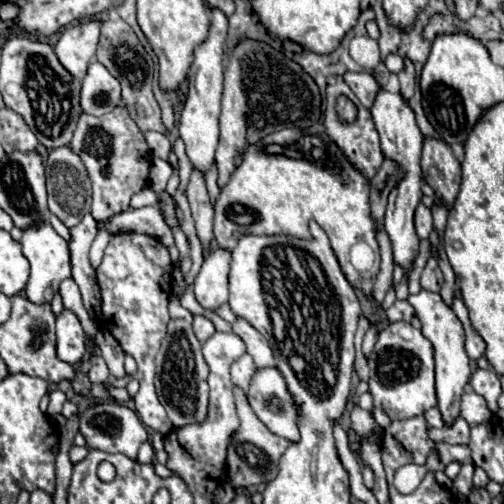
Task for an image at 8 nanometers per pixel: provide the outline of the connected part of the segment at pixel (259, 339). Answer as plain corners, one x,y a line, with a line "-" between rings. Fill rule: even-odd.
236,316
236,320
232,322
232,330
234,330
234,334
238,334
244,340
244,344
248,348
248,354
254,358
258,368
276,366
274,358
272,358
272,350
268,346
268,340
250,322

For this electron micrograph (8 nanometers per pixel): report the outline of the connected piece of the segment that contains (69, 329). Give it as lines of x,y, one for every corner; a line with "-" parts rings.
62,310
56,320
56,348
60,360
76,364
86,356
86,334
72,310

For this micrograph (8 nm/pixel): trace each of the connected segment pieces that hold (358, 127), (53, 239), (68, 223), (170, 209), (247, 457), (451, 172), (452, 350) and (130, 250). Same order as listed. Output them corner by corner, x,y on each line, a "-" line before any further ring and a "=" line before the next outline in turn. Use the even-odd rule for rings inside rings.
334,76
334,82
330,82
330,84
326,86
326,100
328,100
328,104
326,104
326,114
324,114
326,134
336,142
336,146
344,152
344,156
352,162
352,166
354,166
362,176
366,176
366,180
372,180
374,174
376,174
376,170
380,168
380,164
382,164
382,160
384,160
384,154
382,154
382,148
380,148
380,138
378,138
376,128
374,128
370,110
364,108
364,106
356,100
356,94
348,88
348,84
344,82
342,76
-
340,94
348,96
354,104
358,104
358,122
354,122
354,124
342,124
342,122
338,120
336,110
334,110
334,104
336,104
336,98
338,98
=
40,222
40,224
28,226
24,230
24,236
22,236
20,244
22,244
24,256
30,262
30,280
26,284
26,296
28,296
28,300
32,300
36,304
50,302
52,294
58,290
58,284
64,278
68,278
70,272
72,272
68,242
56,234
56,230
52,228
50,222
=
62,146
48,154
44,166
46,166
46,188
48,188
50,212
58,216
66,228
80,224
82,216
90,212
90,194
92,194
90,180
88,180
82,160
68,146
=
164,190
164,192
158,194
158,202
160,202
160,212
162,212
166,224
168,224
170,228
178,228
180,222
178,222
178,218
176,218
176,202
174,202
174,198
=
234,386
234,400
236,400
236,412
240,418
240,428
232,434
230,444
228,444
228,456
226,456
226,468
232,480
232,486
254,486
254,484
274,480
278,472
278,458
282,456
284,448
288,448
290,440
278,438
276,434
268,432
264,424
260,424
258,416
252,412
244,396
244,390
238,386
=
424,138
422,170
428,186
432,186
434,192
444,198
446,206
452,208
460,186
460,162
456,160
450,144
440,138
=
420,290
418,294
410,294
408,302
414,306
418,320
422,322
422,334
432,342
434,346
434,360
436,360
436,394
438,394
438,408
444,416
446,424
452,424
454,418
460,414
460,396
464,392
464,386
470,380
470,358
464,348
464,328
454,310
442,300
440,294
434,294
430,290
=
120,234
118,238
120,244
106,246
102,264
96,270
102,292
102,316
110,324
106,330
138,364
136,378
140,380
140,390
134,396
136,414
148,428
166,436
172,430
172,422
168,420
154,392
154,356
162,338
166,336
166,326
170,320
168,300
172,292
172,262
168,248
164,248
164,244
160,244
156,238
144,234

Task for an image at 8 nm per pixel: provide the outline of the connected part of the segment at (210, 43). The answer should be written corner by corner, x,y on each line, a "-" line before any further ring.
214,8
210,12
210,32
208,38
194,48
194,62
188,70
188,96
186,104
182,108
178,130
180,138
186,144
186,154
190,162
206,172
210,164
214,162
214,150
218,146
218,118
220,118
220,106
222,106
222,90
224,90
224,76
222,76
222,58
224,58
224,44
226,44
226,30
228,30
228,18
222,10

